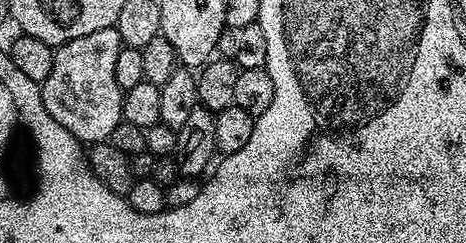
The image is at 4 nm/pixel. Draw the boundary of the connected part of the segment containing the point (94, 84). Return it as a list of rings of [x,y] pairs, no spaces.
[[[106,27],[97,29],[97,33],[85,33],[85,37],[73,37],[73,41],[65,41],[54,48],[53,69],[41,84],[43,104],[49,117],[53,117],[57,125],[65,125],[65,129],[84,145],[108,142],[113,129],[123,122],[123,91],[117,85],[116,76],[117,53],[123,46],[117,29]]]

